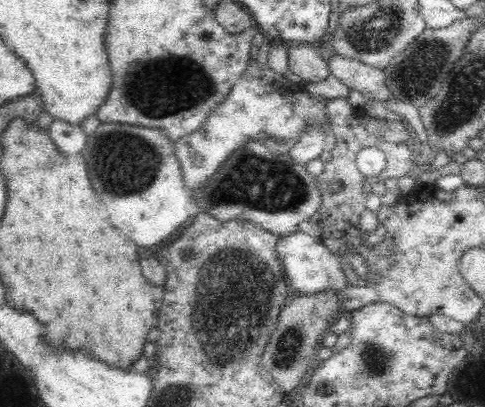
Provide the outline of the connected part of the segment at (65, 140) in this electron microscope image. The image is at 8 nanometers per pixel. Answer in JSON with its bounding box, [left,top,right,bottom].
[48,119,87,158]

